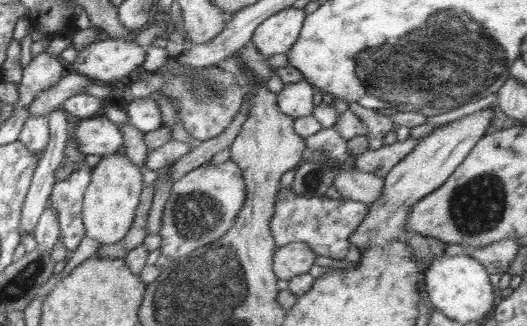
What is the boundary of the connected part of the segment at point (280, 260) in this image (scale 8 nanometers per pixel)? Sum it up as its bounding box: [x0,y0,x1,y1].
[272,242,315,280]

